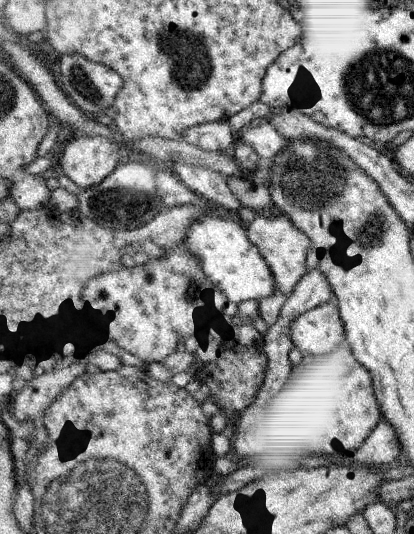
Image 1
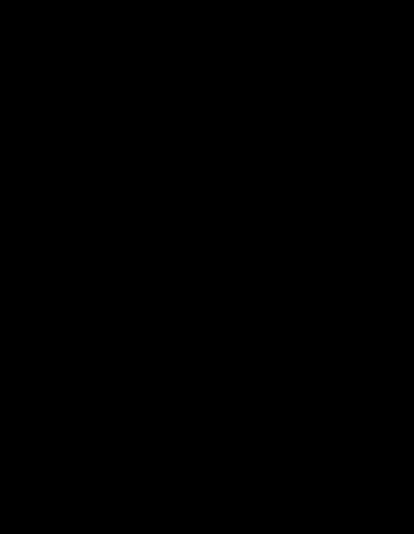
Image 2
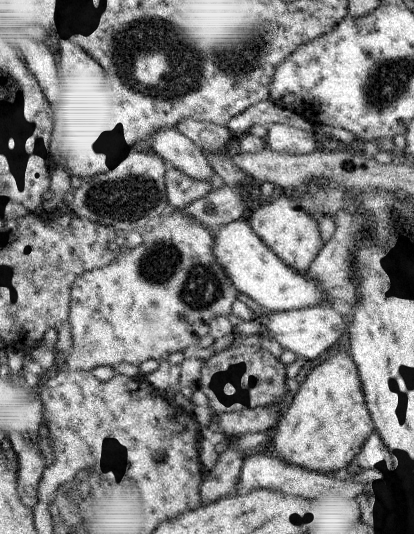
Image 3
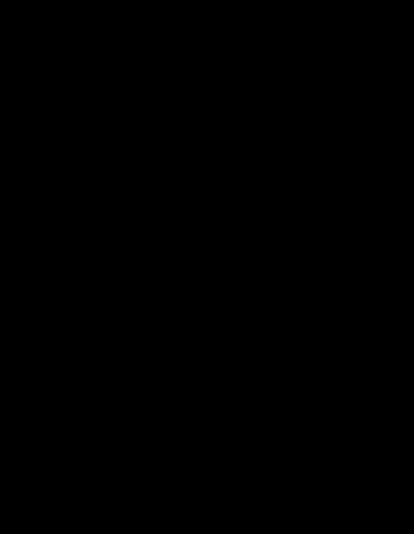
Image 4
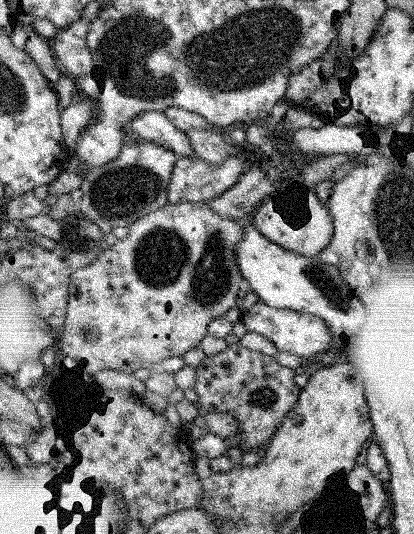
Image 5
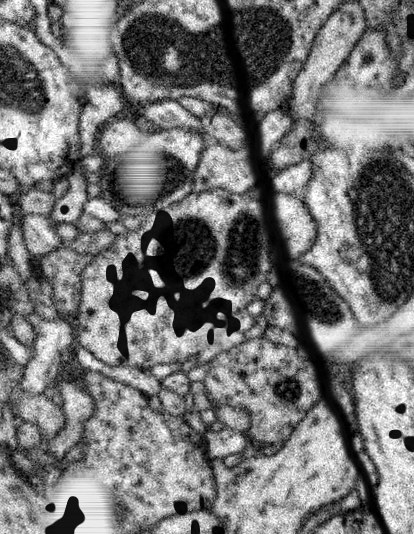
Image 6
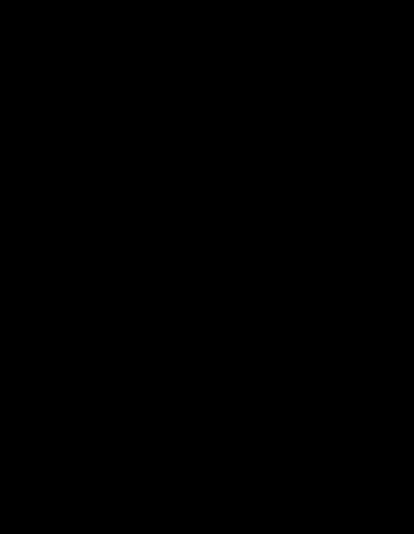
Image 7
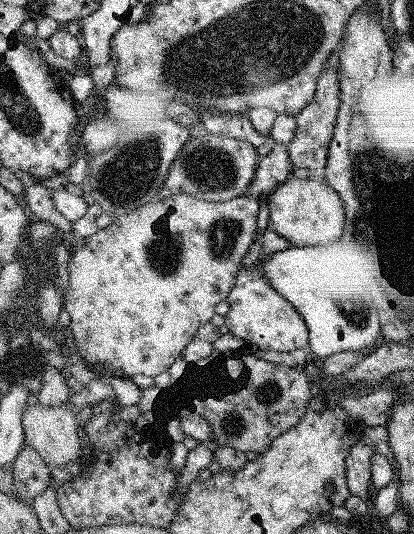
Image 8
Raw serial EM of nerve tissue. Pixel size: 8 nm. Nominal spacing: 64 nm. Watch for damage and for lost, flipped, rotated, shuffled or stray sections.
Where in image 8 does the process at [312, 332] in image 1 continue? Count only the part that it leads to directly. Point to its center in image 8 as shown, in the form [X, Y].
[259, 315]

